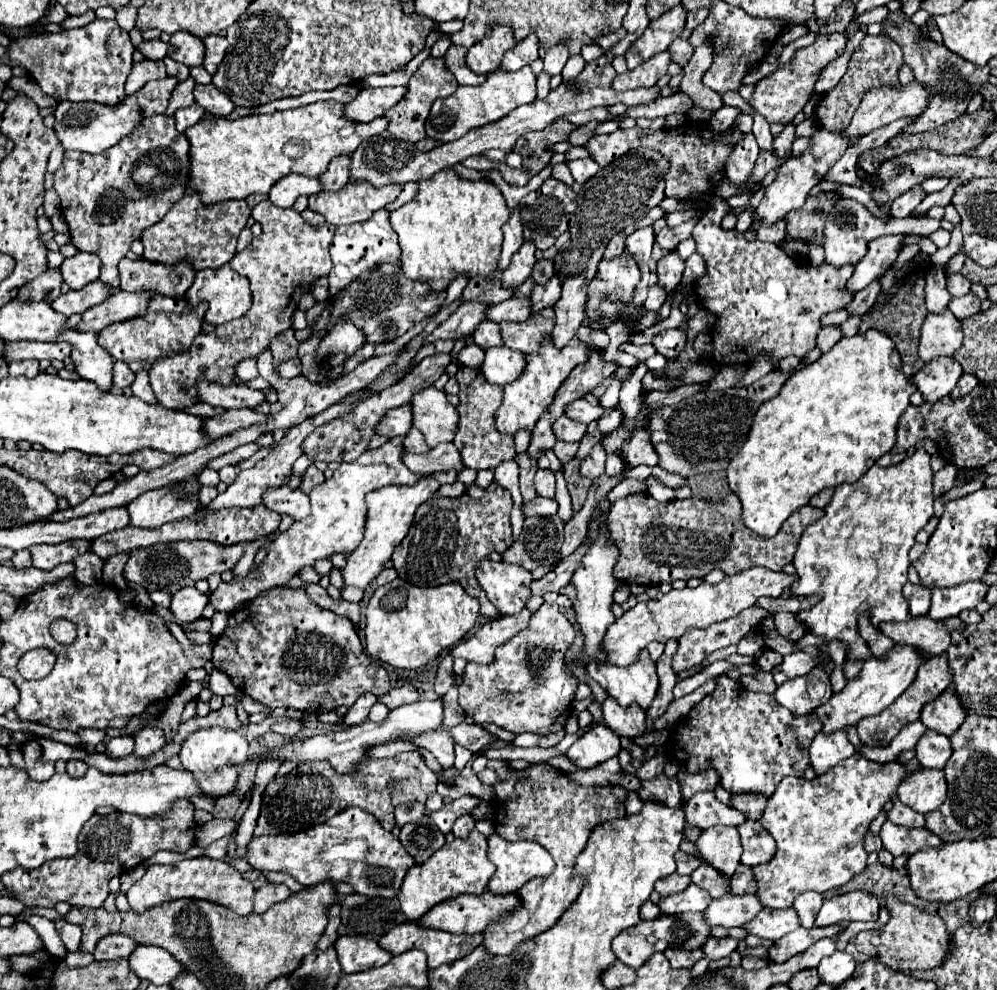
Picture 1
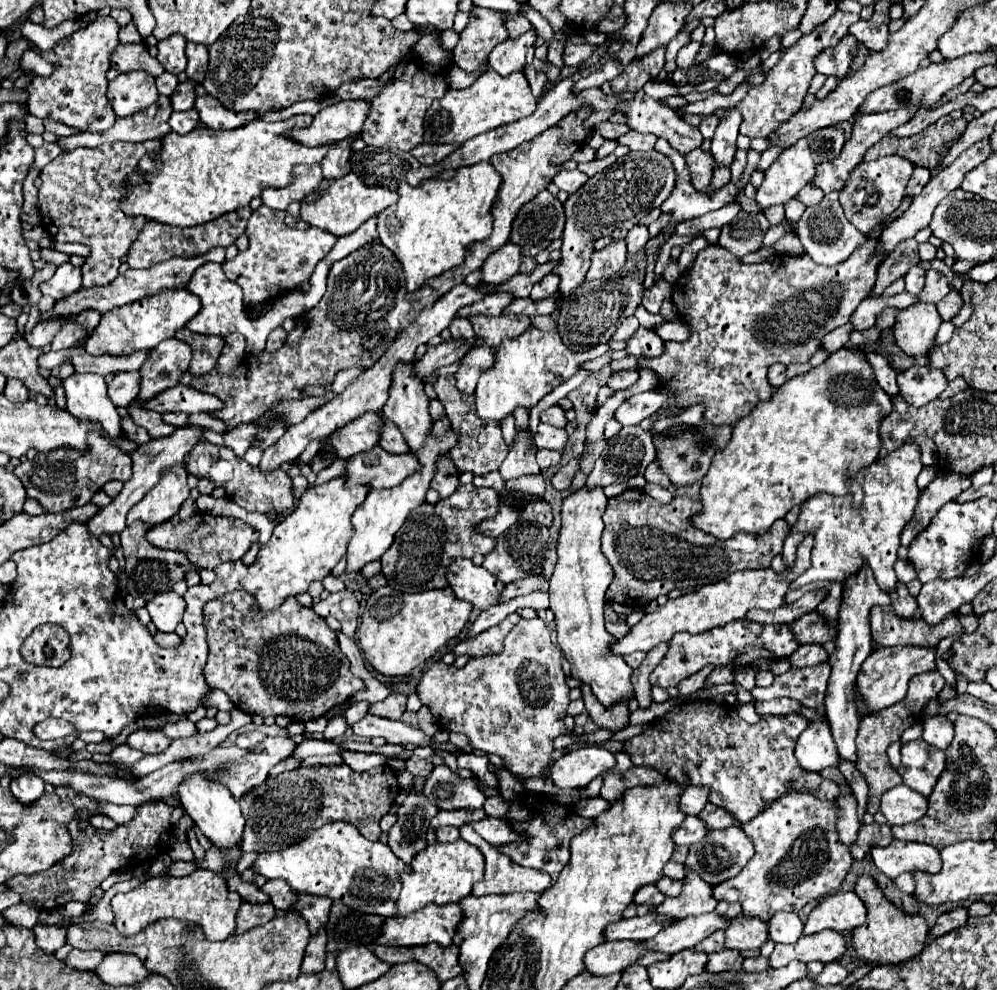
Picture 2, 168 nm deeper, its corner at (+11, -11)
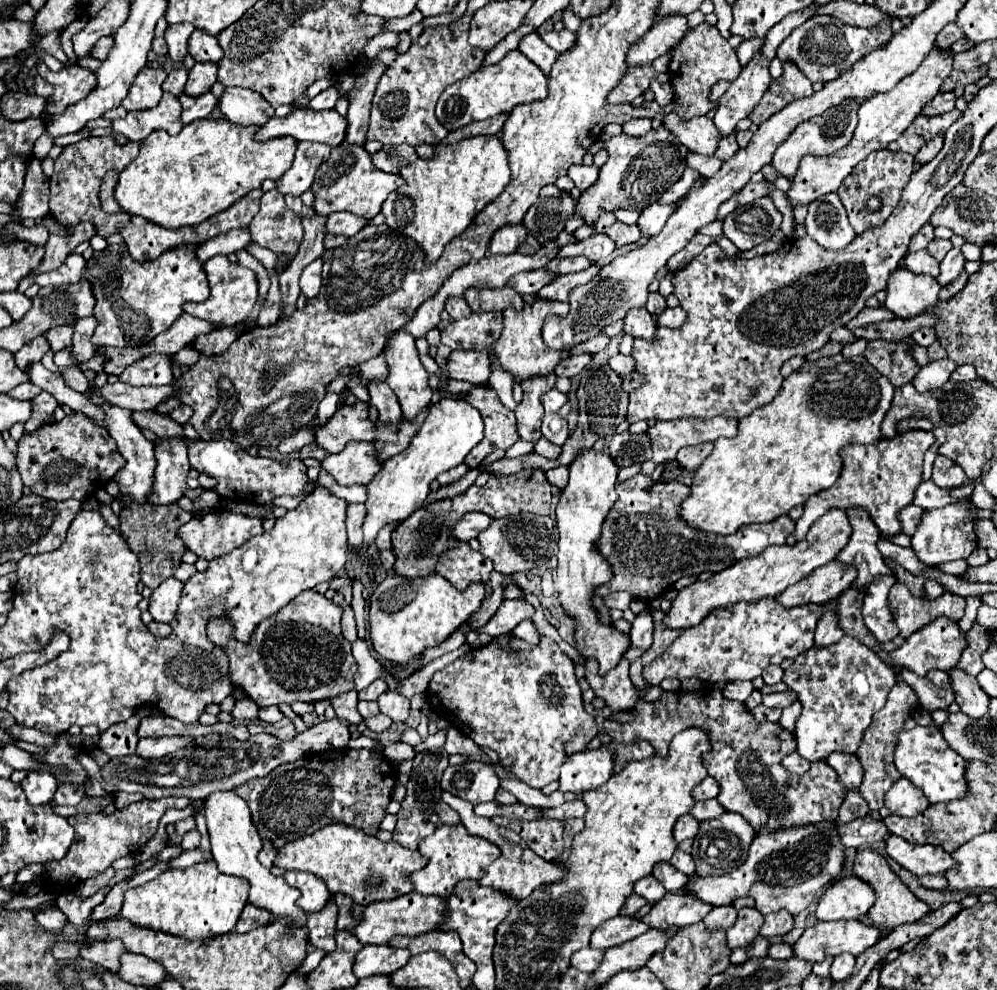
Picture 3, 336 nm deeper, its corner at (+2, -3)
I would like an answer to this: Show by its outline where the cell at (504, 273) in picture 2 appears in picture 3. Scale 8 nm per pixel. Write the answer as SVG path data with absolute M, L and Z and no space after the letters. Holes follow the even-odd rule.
M519 223L519 225L505 225L501 229L495 231L491 243L489 243L489 253L493 255L509 255L515 253L519 243L523 243L527 237L527 229Z

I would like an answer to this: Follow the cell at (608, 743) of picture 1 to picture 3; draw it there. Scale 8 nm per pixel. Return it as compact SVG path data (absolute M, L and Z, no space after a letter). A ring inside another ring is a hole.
M607 747L573 753L561 767L559 791L577 793L601 787L613 775L613 753Z

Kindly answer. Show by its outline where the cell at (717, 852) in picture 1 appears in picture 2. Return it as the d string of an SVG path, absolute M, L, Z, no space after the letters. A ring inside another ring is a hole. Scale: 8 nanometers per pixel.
M686 867L686 877L684 877L684 887L680 897L666 897L664 903L656 909L658 913L670 915L674 919L684 919L690 915L702 915L708 911L714 911L716 899L714 899L714 887L706 883L698 871Z

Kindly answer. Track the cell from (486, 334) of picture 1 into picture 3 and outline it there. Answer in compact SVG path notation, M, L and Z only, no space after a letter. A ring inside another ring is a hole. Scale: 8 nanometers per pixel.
M451 297L451 299L447 299L445 311L451 315L451 319L463 319L463 317L471 315L471 309L469 309L467 301L461 299L461 297Z

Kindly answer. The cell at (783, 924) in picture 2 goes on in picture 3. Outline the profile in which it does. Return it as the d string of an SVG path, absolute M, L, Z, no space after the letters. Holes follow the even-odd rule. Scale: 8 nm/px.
M775 911L765 915L765 923L759 931L763 937L783 937L793 929L793 915L789 911Z

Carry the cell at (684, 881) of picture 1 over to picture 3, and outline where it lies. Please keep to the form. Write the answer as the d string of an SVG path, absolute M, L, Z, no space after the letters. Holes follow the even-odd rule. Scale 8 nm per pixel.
M649 875L649 877L643 877L643 879L639 879L637 883L635 883L635 887L633 887L633 891L637 893L637 895L641 895L641 897L645 897L647 899L647 903L655 903L655 901L659 901L659 899L663 899L665 897L665 887L653 877L653 875Z

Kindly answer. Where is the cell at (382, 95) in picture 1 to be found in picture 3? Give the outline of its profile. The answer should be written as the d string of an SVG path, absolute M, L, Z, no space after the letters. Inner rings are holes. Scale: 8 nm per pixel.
M293 109L287 117L271 117L255 131L253 139L267 141L275 137L293 137L295 141L319 141L335 147L343 141L345 129L347 121L335 109Z

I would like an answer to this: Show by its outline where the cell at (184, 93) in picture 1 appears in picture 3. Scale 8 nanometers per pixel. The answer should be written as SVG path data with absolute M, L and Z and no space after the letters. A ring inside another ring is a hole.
M195 63L185 83L187 95L203 95L217 81L217 63Z

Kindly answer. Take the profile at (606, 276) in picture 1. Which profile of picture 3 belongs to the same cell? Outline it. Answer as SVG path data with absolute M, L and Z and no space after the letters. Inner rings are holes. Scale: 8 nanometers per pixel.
M615 221L607 229L607 235L617 243L617 247L623 247L625 243L635 243L641 239L641 231L637 225L625 225L621 221Z

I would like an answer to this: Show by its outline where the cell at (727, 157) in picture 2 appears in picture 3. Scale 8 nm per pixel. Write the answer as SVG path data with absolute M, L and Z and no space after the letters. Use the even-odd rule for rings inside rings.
M757 51L751 61L741 69L739 77L731 83L727 93L721 97L721 105L715 113L715 125L719 127L721 135L729 135L735 131L735 125L749 117L753 107L759 103L763 93L771 83L769 75L769 61Z

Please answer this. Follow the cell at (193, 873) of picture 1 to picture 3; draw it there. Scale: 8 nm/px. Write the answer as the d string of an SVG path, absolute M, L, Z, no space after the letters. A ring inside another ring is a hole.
M201 861L187 869L165 871L141 887L127 889L123 895L121 917L137 927L157 929L181 939L207 939L235 929L247 903L247 891L247 879L219 873L215 861Z

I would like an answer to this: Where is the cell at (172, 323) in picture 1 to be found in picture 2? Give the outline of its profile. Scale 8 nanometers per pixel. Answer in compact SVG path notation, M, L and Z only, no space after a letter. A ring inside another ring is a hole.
M188 289L176 291L160 291L154 297L140 299L138 303L130 303L126 307L118 307L102 315L100 325L90 333L84 341L84 351L90 355L132 355L136 351L152 351L160 341L176 335L178 329L186 327L186 323L198 313L200 301Z

